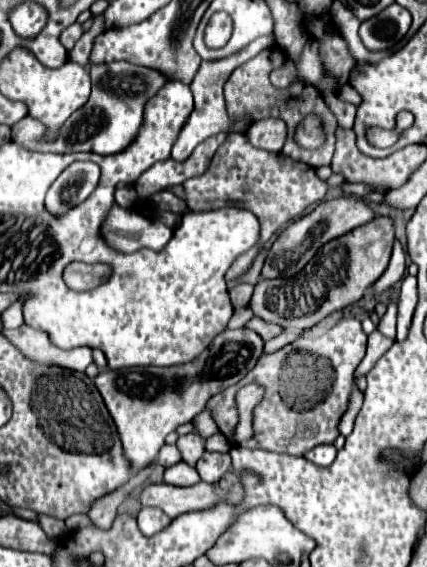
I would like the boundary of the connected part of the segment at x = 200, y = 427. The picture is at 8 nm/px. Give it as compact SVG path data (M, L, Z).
M203 410L201 414L197 414L197 416L193 418L193 426L195 426L195 430L201 434L201 438L205 438L205 440L207 440L209 436L213 436L213 434L219 432L215 420L211 418L211 414L209 414L207 410Z

